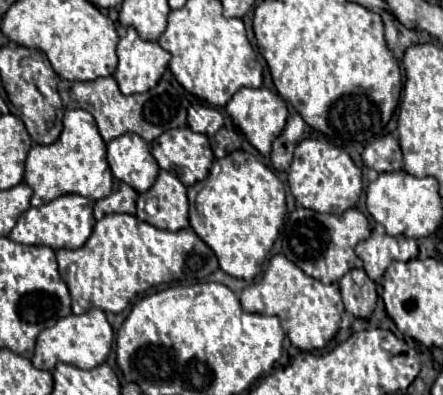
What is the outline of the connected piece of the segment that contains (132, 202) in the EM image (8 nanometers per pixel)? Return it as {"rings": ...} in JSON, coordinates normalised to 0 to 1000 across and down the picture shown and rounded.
{"rings":[[[262,453],[253,489],[244,499],[217,509],[212,549],[230,554],[235,544],[248,544],[248,539],[293,539],[293,544],[302,544],[307,539],[307,504],[312,504],[312,489],[293,468]]]}

